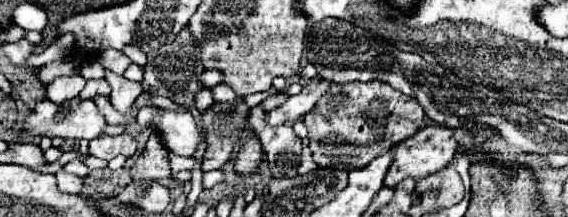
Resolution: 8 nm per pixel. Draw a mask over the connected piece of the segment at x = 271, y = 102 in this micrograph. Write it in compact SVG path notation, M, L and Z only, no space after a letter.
M279 93L277 95L269 95L261 102L261 106L267 112L285 103L287 98L288 96L284 93Z

